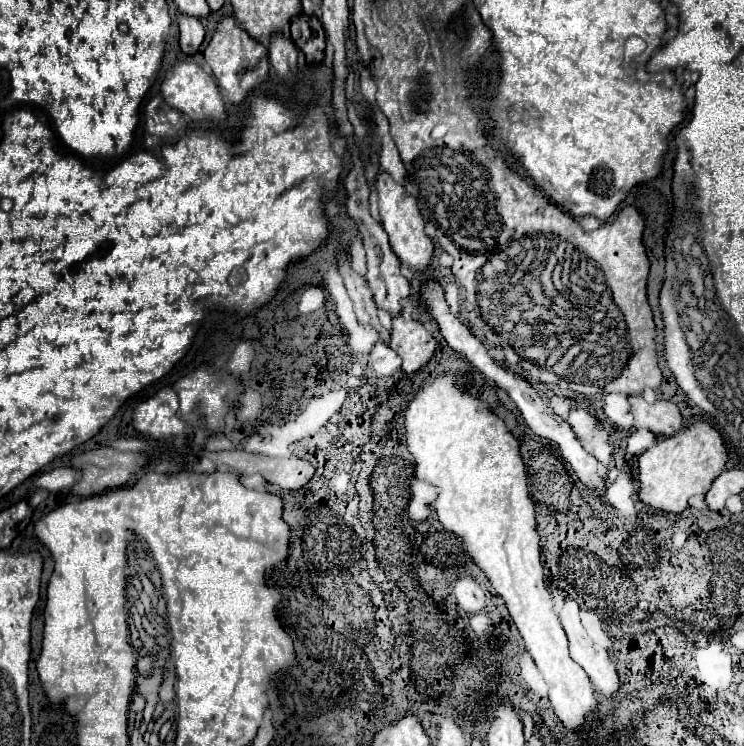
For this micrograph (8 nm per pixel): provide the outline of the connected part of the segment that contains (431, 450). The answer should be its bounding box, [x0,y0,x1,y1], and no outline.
[403,374,597,728]

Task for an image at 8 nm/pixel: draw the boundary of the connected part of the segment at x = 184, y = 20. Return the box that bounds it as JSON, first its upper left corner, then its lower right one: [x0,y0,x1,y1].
[177,14,205,54]

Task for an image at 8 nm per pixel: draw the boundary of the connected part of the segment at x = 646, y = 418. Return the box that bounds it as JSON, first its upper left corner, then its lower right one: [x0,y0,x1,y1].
[629,396,683,438]

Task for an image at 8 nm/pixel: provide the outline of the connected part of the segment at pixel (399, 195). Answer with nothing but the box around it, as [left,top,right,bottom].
[375,174,435,274]

